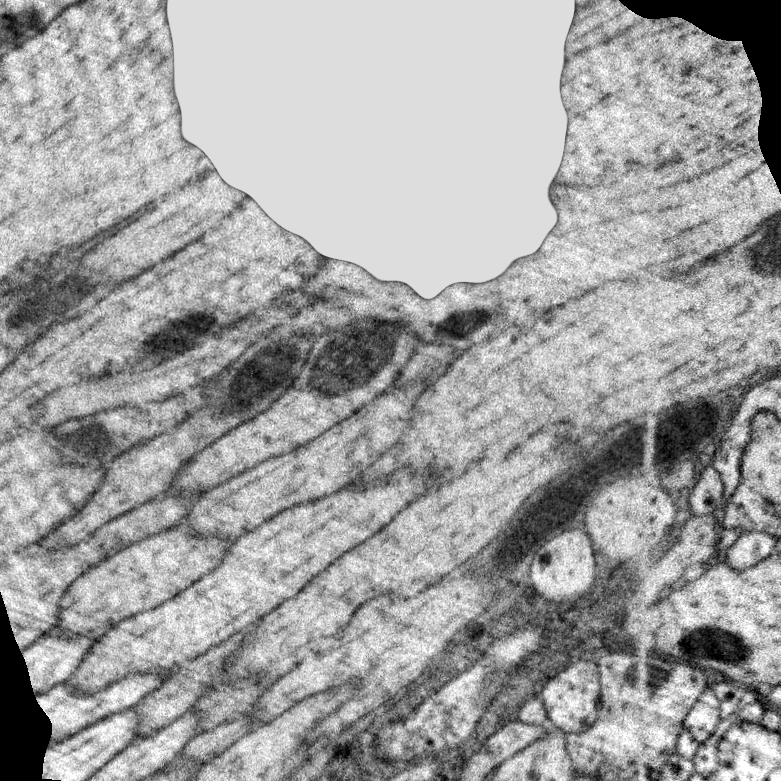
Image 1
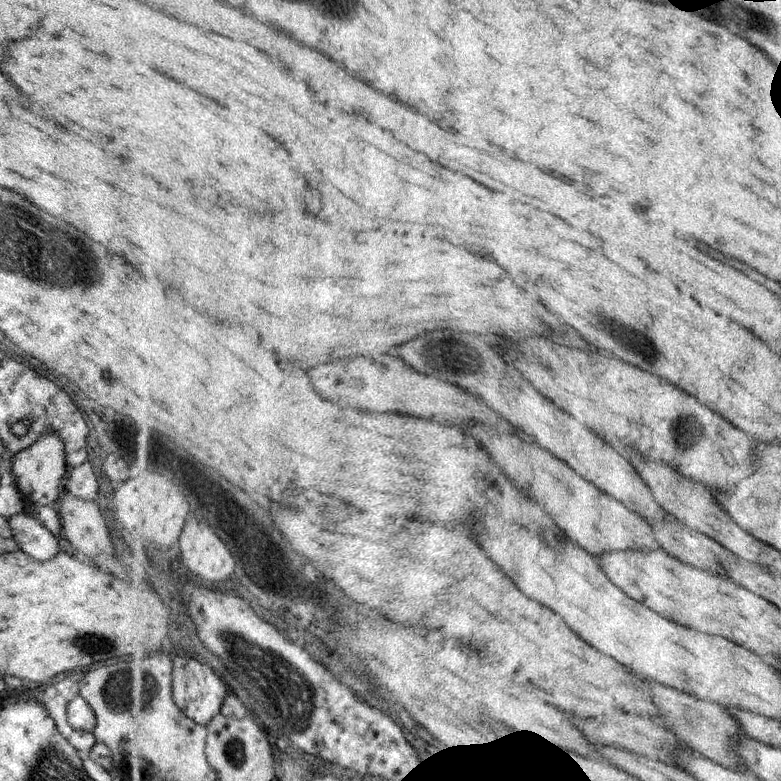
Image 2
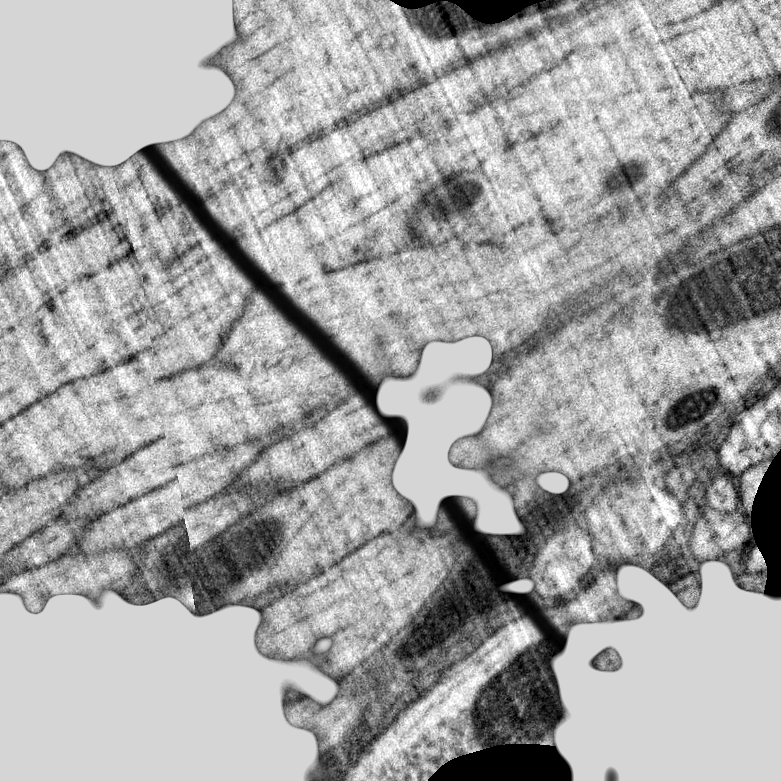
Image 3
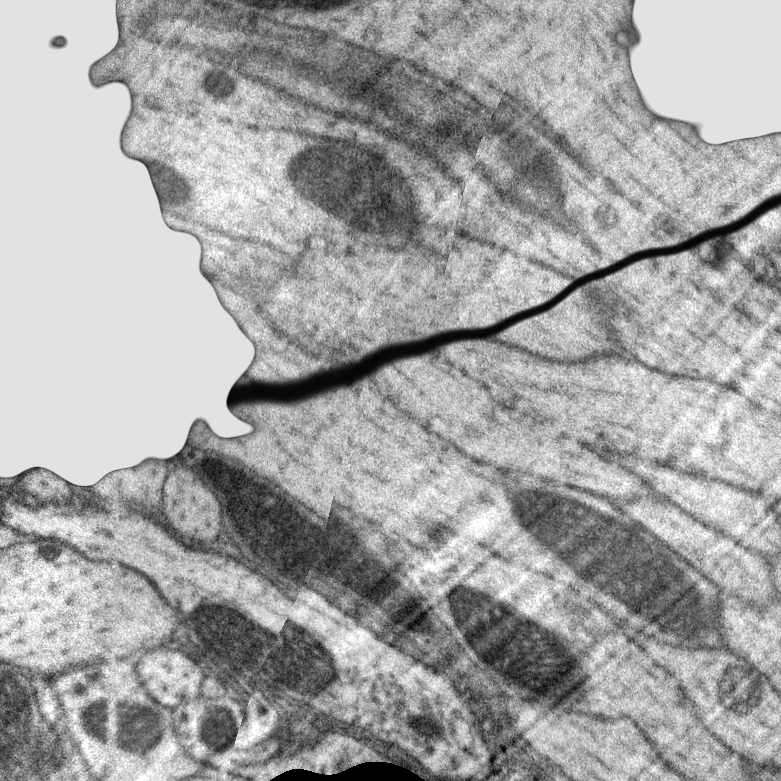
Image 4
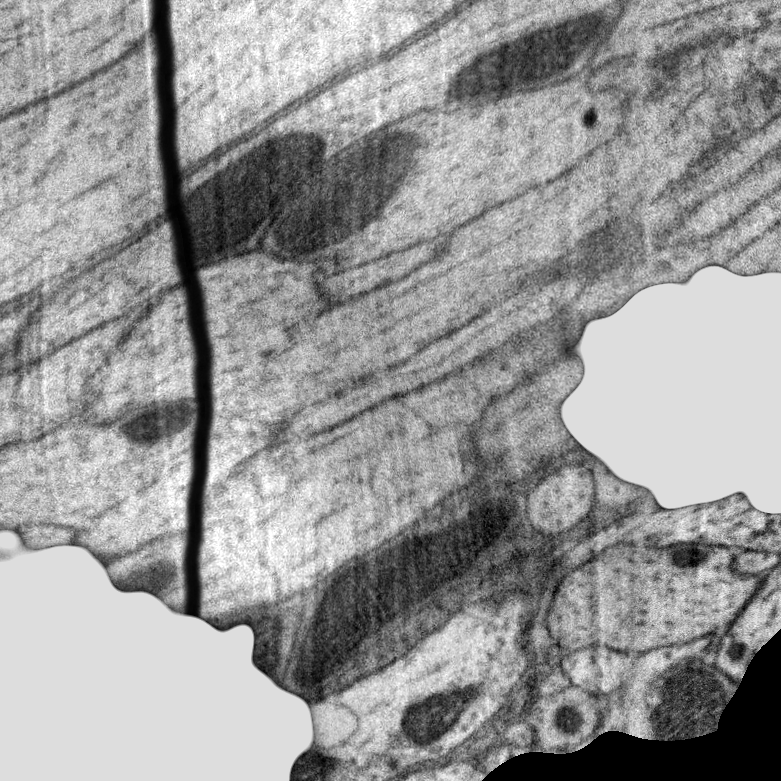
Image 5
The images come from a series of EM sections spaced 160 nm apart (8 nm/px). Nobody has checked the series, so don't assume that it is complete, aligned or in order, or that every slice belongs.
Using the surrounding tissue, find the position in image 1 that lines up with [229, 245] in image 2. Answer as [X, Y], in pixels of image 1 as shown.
[571, 229]

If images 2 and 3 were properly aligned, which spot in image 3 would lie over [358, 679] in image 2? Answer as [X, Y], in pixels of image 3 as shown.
[432, 687]

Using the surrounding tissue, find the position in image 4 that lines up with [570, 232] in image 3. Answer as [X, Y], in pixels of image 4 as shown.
[201, 228]

